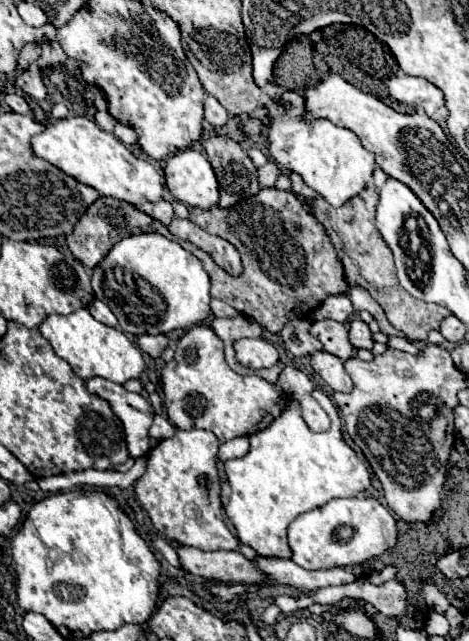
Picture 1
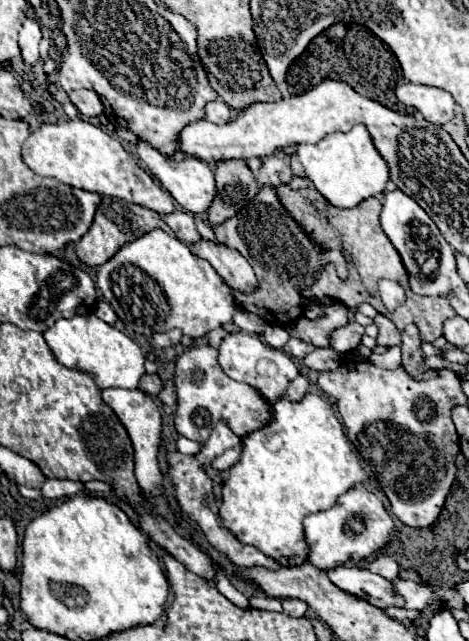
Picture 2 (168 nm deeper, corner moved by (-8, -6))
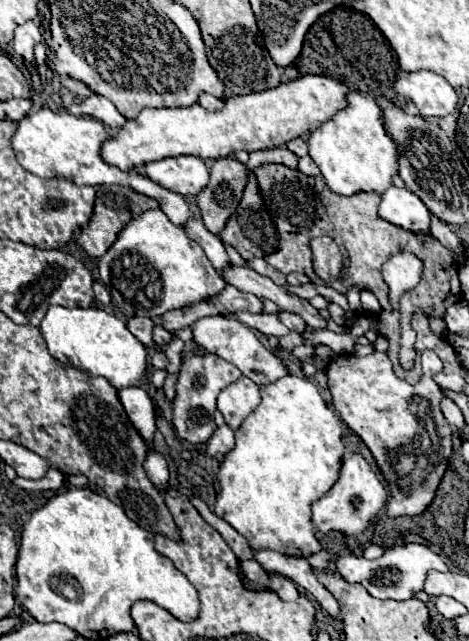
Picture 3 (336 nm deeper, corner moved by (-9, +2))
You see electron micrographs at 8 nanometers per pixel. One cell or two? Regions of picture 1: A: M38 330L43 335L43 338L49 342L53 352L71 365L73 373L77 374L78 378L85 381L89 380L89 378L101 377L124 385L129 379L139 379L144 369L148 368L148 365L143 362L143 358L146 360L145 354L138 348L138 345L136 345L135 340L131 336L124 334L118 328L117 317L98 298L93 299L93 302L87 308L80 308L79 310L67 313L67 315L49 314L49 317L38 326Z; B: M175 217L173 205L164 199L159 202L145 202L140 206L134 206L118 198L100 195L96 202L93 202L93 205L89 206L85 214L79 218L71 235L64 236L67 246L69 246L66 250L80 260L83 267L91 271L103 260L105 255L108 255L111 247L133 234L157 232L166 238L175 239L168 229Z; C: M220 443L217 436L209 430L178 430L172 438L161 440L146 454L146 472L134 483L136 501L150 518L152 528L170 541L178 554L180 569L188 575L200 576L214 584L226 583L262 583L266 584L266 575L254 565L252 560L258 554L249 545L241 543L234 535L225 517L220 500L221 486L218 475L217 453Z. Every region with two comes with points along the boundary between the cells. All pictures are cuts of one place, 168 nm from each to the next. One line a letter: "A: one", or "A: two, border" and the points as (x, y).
A: two, border (87, 308), (102, 323), (117, 327)
B: two, border (135, 207), (138, 207), (167, 227)
C: two, border (175, 545), (185, 544), (205, 550), (237, 550), (251, 560)

